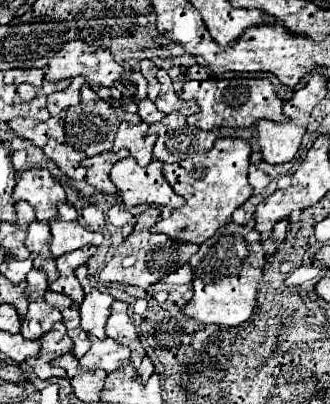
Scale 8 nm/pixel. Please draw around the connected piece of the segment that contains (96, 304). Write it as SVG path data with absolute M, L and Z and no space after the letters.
M84 284L84 300L80 304L80 318L82 318L82 328L96 336L96 338L106 338L104 326L110 316L110 308L114 298L110 294L102 294L96 288Z

